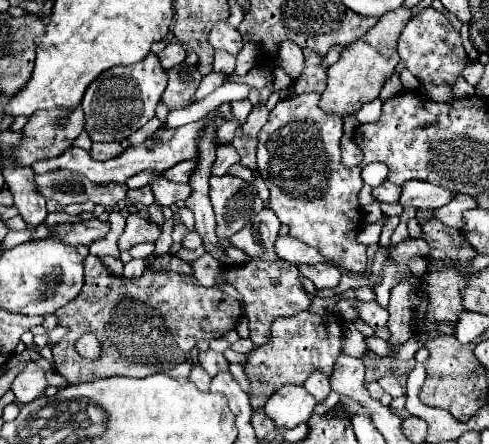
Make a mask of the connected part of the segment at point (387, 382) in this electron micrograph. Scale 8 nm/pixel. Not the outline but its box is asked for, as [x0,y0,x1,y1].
[378,376,404,398]

